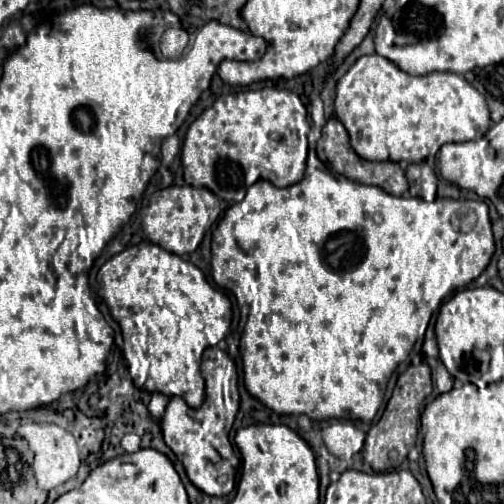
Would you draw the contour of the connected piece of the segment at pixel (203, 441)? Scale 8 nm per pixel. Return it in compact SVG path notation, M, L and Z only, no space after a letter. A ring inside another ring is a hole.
M214 346L207 348L203 353L200 372L205 381L204 404L194 410L186 406L182 398L172 396L162 414L160 428L166 446L178 456L190 482L204 494L226 496L236 486L236 470L241 465L228 440L228 432L240 409L236 365L226 352ZM220 482L222 482L222 490L220 490Z

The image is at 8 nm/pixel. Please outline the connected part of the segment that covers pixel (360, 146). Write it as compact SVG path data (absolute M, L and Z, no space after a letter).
M378 54L358 58L356 64L338 80L336 85L336 116L338 116L338 120L344 124L344 128L348 130L352 148L354 148L356 154L358 154L360 158L364 158L364 160L392 160L392 162L406 160L406 162L422 162L422 160L426 160L428 156L436 155L441 146L446 144L446 142L468 142L468 140L474 140L476 136L478 136L478 138L484 136L486 130L490 128L490 114L488 114L486 98L484 98L472 84L468 84L464 76L452 74L452 72L432 72L432 74L426 74L426 76L410 76L410 74L406 74L404 70L400 70L394 62L390 62L388 58L378 56Z

